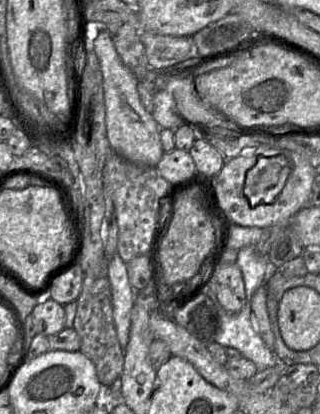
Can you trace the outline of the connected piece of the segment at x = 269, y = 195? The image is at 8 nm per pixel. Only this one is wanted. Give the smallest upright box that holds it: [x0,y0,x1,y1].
[243,156,291,206]

